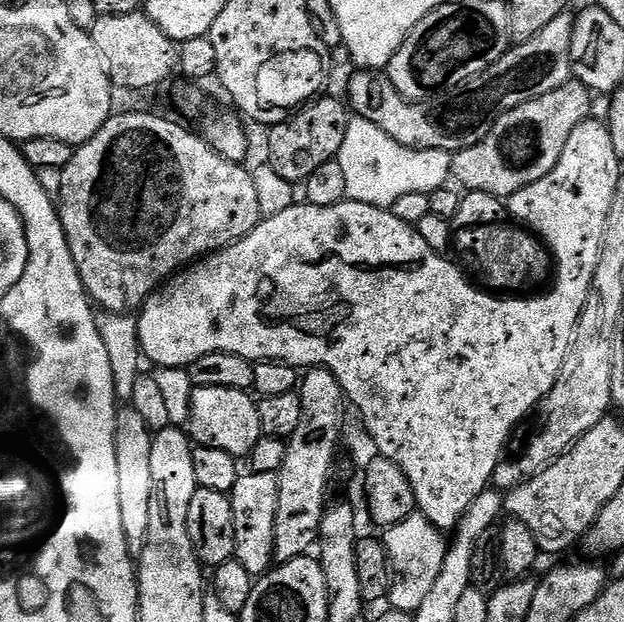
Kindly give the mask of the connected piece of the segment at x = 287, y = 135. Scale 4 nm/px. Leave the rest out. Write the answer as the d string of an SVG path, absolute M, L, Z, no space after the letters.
M319 97L317 100L301 107L298 113L293 114L288 121L269 127L270 157L268 157L268 163L287 184L305 183L306 178L312 176L312 172L316 172L316 168L320 168L320 164L328 164L328 160L337 158L340 152L340 144L344 144L344 135L348 133L352 111L343 99L341 102L338 98L326 97Z

